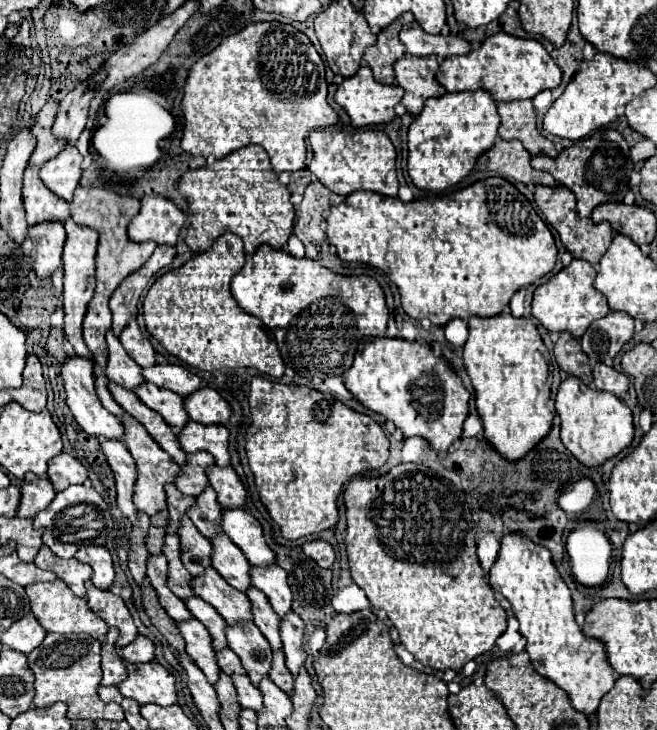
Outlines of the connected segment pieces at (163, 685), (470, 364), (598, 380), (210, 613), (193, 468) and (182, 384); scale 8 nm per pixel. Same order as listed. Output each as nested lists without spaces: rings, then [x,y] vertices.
[[[157,661],[151,663],[127,663],[129,677],[117,687],[121,695],[135,699],[139,705],[157,703],[169,707],[177,703],[175,675]]]
[[[499,313],[493,317],[469,317],[469,337],[463,345],[463,363],[475,389],[475,405],[483,419],[485,437],[507,455],[521,459],[537,439],[543,439],[553,425],[553,413],[547,407],[549,351],[539,329],[527,317]]]
[[[597,363],[593,367],[593,385],[603,391],[611,391],[615,395],[621,395],[629,387],[629,377],[621,371],[615,371],[613,367],[605,363]]]
[[[193,597],[193,599],[185,601],[185,605],[189,605],[189,611],[193,613],[193,617],[199,619],[209,629],[209,633],[213,635],[213,647],[217,651],[227,649],[229,645],[227,645],[227,639],[225,639],[225,629],[227,629],[225,619],[209,603],[205,603],[203,599]]]
[[[199,451],[187,457],[187,465],[181,469],[183,473],[177,477],[177,489],[183,495],[201,495],[201,491],[205,491],[205,487],[209,487],[209,479],[207,479],[207,469],[215,465],[213,455]]]
[[[155,365],[151,369],[143,369],[143,375],[157,387],[165,387],[181,397],[187,397],[201,387],[201,379],[181,365]]]

